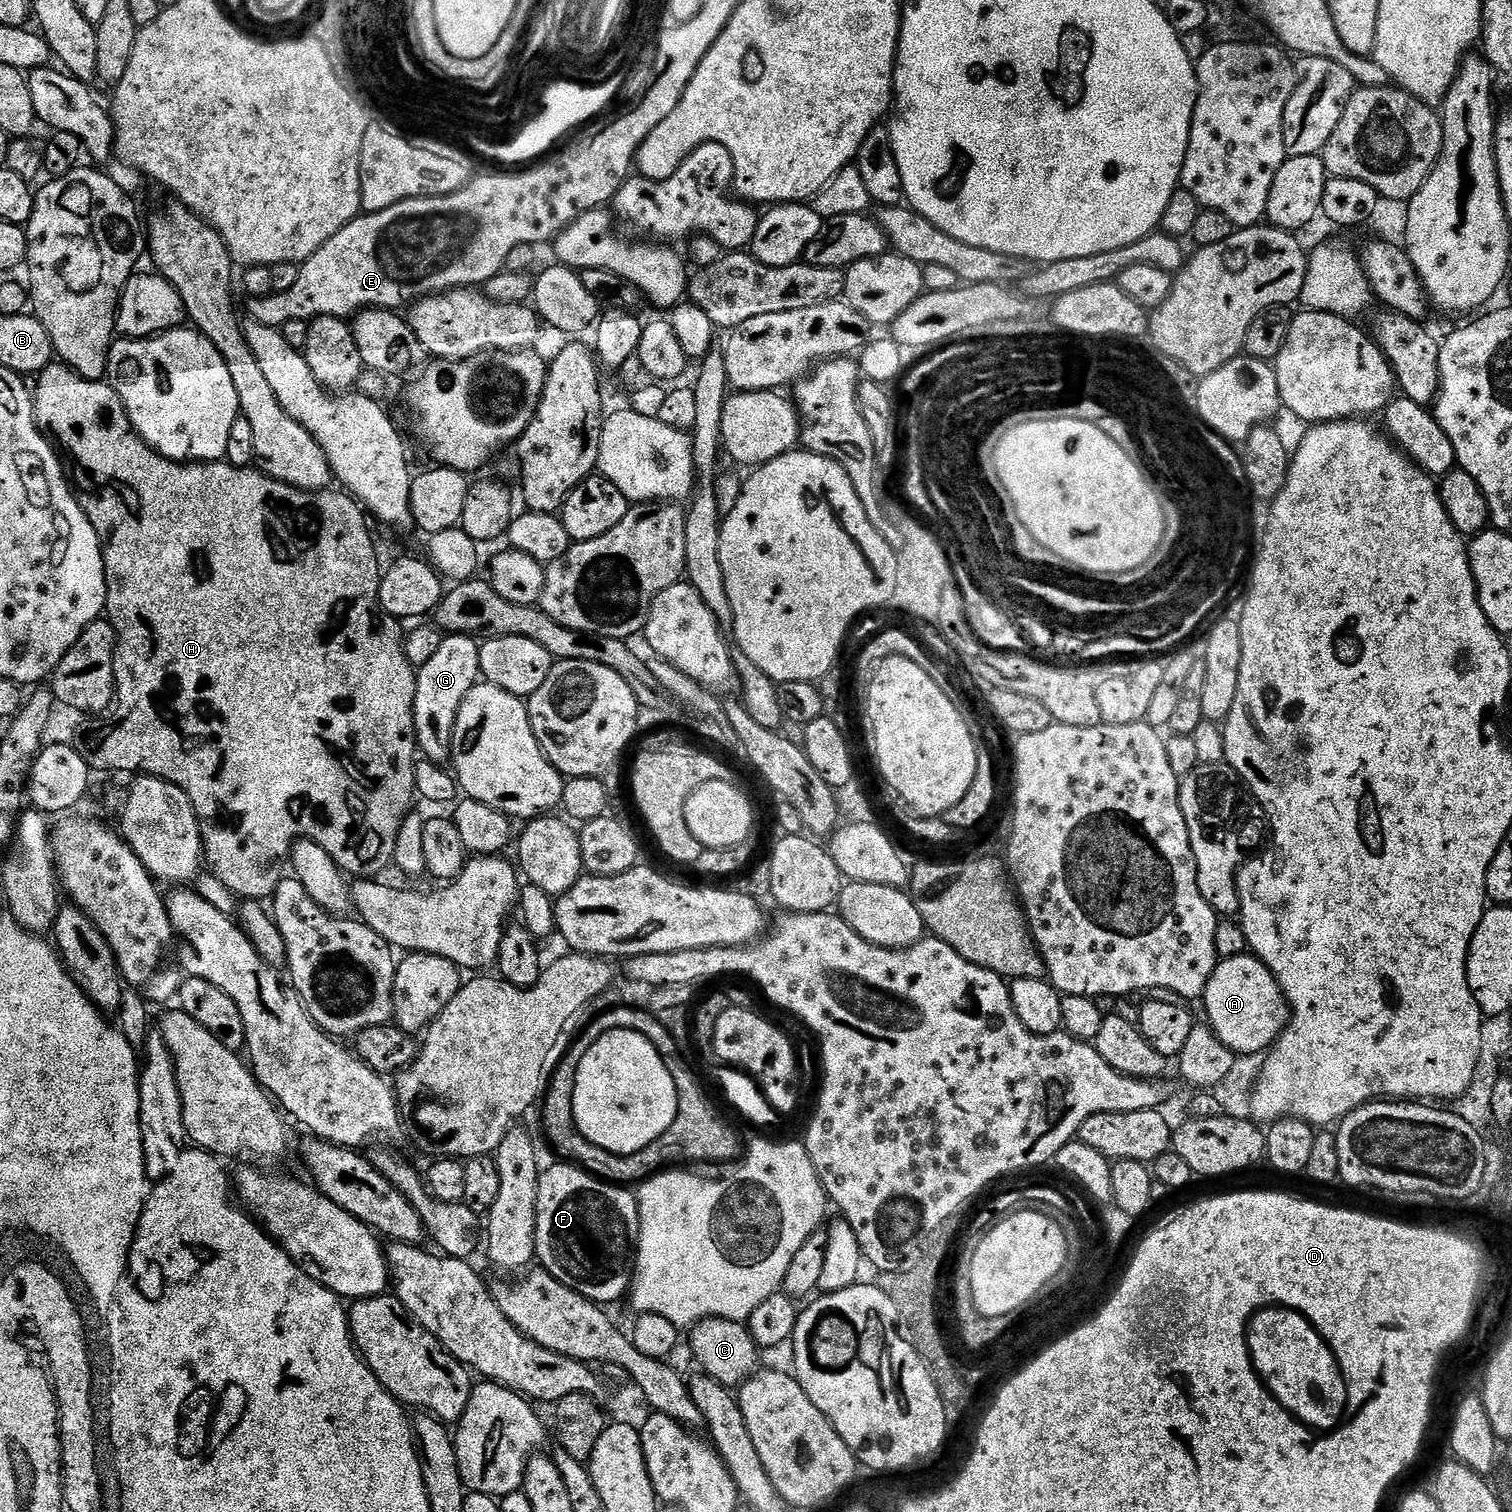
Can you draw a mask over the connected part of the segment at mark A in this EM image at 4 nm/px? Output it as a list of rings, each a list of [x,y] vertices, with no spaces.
[[[1255,954],[1220,960],[1204,991],[1203,1004],[1208,1011],[1207,1023],[1216,1031],[1218,1038],[1222,1038],[1222,1042],[1226,1042],[1226,1046],[1230,1046],[1230,1050],[1241,1057],[1252,1056],[1255,1052],[1267,1053],[1268,1049],[1280,1039],[1290,1015],[1288,1000],[1276,980],[1276,975]]]

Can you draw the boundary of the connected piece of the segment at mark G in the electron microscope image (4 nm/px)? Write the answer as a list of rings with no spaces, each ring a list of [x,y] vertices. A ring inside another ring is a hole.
[[[467,634],[445,635],[434,658],[430,658],[430,662],[417,671],[414,698],[416,743],[419,751],[435,764],[447,765],[451,761],[454,722],[458,718],[458,710],[466,694],[470,694],[480,679],[480,644]]]

